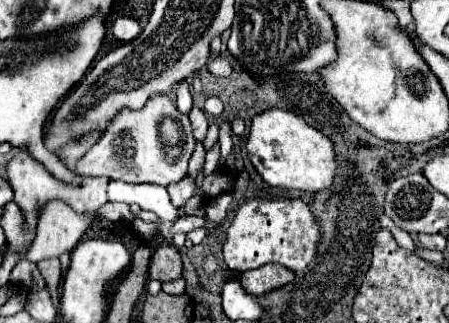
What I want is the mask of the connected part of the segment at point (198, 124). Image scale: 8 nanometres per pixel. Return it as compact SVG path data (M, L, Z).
M194 106L188 118L190 118L192 128L194 128L194 138L196 138L198 142L204 142L204 138L206 138L206 134L208 134L208 118L206 118L206 114Z

